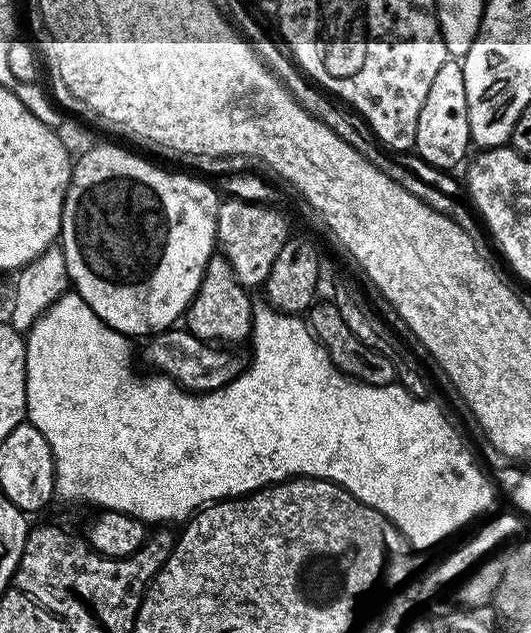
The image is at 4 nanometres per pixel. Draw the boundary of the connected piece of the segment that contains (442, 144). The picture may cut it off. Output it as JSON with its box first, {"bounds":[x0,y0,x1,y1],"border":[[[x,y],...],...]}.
{"bounds":[414,57,471,171],"border":[[[450,57],[444,62],[442,69],[438,69],[438,74],[426,93],[422,113],[418,113],[418,133],[414,151],[415,154],[420,154],[430,166],[441,167],[442,170],[448,171],[451,167],[458,166],[460,162],[463,164],[469,158],[468,147],[470,148],[471,143],[464,64],[459,58]]]}

